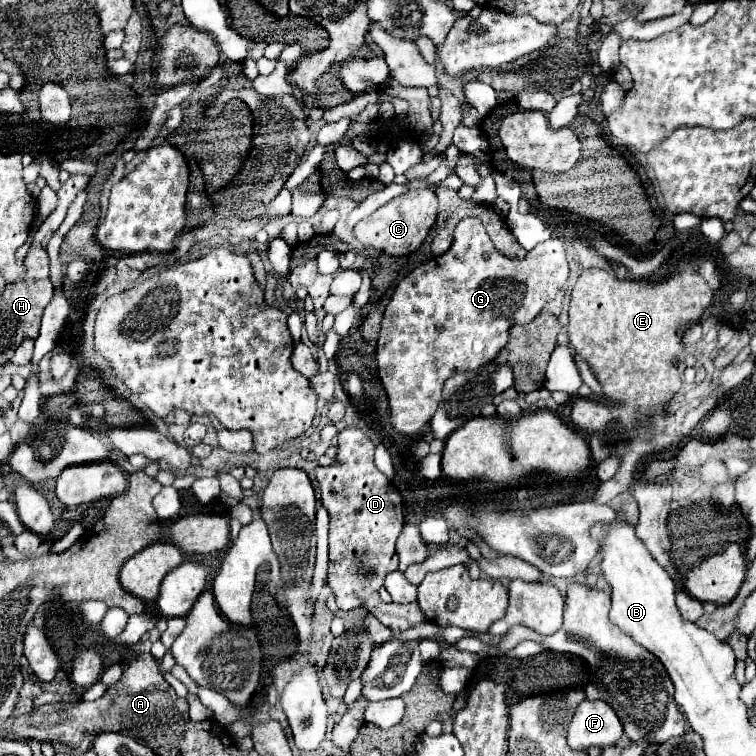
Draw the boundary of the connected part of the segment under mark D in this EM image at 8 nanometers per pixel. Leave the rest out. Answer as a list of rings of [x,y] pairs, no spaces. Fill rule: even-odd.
[[[348,426],[338,432],[338,454],[336,462],[328,468],[314,470],[316,480],[322,490],[322,506],[330,512],[330,564],[328,564],[328,586],[336,596],[336,604],[340,610],[348,612],[354,608],[366,608],[372,616],[376,616],[384,626],[394,630],[394,636],[402,634],[404,630],[412,628],[412,624],[426,622],[424,610],[416,604],[398,606],[386,604],[380,600],[378,590],[384,584],[388,572],[398,568],[398,554],[396,554],[396,538],[404,528],[404,506],[402,496],[394,488],[394,484],[374,466],[374,442],[356,426]]]

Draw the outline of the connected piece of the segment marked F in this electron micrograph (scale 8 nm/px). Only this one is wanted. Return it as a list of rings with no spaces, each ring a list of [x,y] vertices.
[[[584,700],[568,726],[568,746],[588,750],[588,746],[612,746],[622,738],[622,722],[602,700]]]

